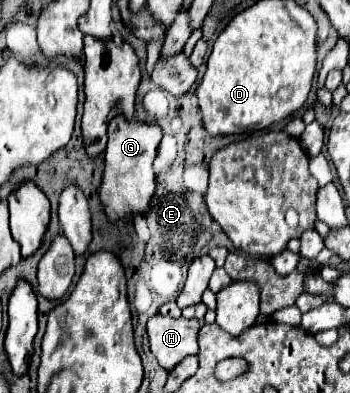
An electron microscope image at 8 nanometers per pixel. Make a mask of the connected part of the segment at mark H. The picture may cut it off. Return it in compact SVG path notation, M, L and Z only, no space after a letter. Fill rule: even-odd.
M152 316L148 320L148 340L158 364L172 370L182 358L198 354L198 330L198 320Z

